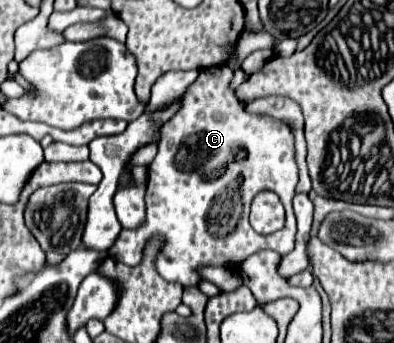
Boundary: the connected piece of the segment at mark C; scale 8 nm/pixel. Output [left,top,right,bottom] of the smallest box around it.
[108,65,298,287]

